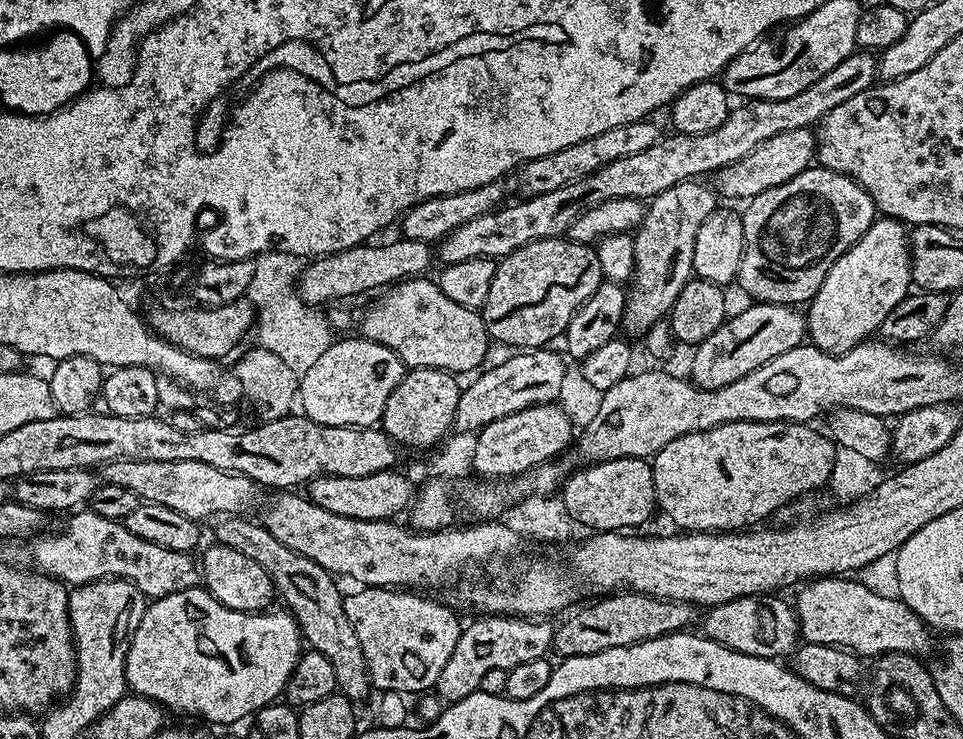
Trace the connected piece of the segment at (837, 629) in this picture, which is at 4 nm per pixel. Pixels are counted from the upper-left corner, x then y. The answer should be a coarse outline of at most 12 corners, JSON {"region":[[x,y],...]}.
{"region":[[839,575],[805,583],[807,643],[920,658],[933,633],[895,595]]}

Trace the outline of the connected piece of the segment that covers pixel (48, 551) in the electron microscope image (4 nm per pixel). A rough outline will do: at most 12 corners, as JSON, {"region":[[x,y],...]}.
{"region":[[73,511],[30,544],[65,586],[131,580],[145,598],[201,583],[189,553]]}

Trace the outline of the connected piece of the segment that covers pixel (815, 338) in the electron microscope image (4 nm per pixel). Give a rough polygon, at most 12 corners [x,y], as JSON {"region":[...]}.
{"region":[[878,218],[830,266],[807,339],[840,356],[909,295],[909,233]]}

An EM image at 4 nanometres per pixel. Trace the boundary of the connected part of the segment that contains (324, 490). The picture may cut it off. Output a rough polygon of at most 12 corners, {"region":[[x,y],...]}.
{"region":[[398,470],[319,476],[306,495],[342,518],[390,520],[414,499]]}

